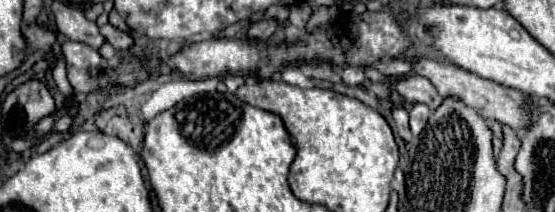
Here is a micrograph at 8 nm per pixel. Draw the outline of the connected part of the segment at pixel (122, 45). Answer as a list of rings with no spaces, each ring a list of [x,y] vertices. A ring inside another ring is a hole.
[[[109,23],[107,25],[103,25],[101,29],[101,35],[115,47],[115,49],[119,49],[119,51],[125,51],[125,49],[129,49],[131,45],[133,45],[133,39],[129,37],[129,33],[119,33],[115,27],[111,27]]]

